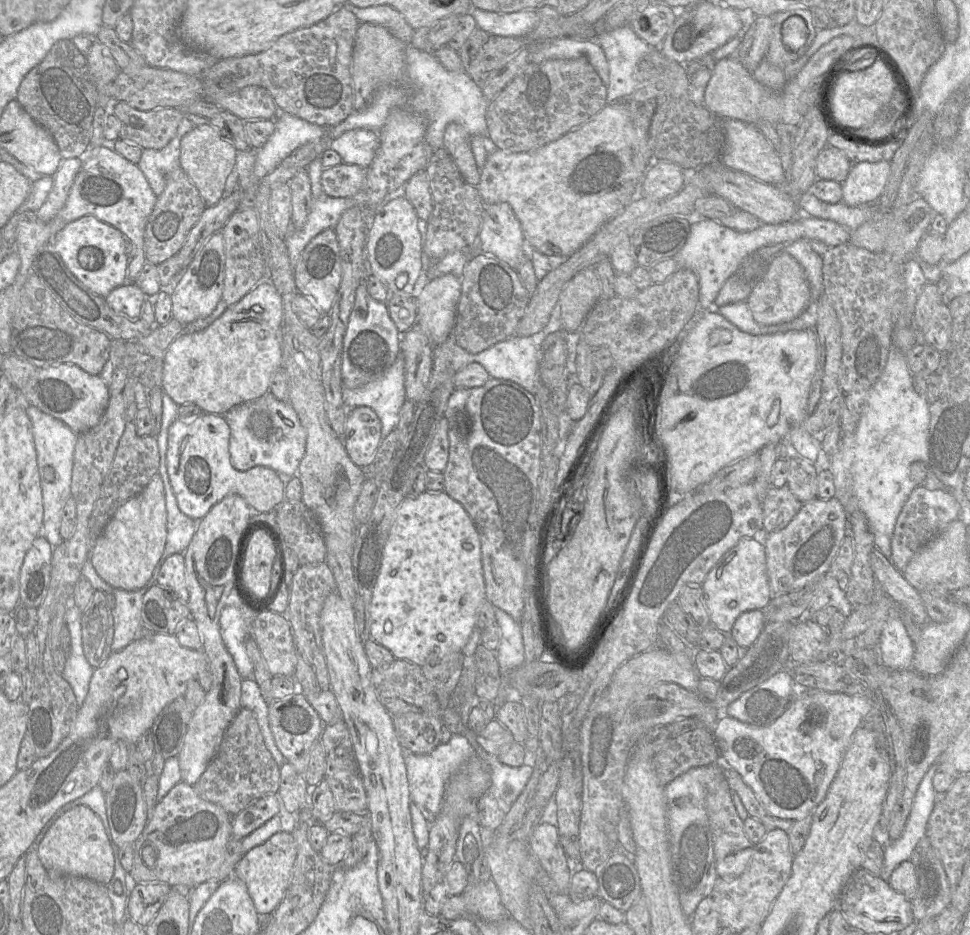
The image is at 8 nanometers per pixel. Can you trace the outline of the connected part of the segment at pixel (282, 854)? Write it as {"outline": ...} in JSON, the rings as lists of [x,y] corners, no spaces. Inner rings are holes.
{"outline":[[[280,831],[265,843],[245,853],[235,867],[233,876],[246,884],[254,907],[260,916],[270,916],[283,899],[294,872],[297,847],[290,832]]]}

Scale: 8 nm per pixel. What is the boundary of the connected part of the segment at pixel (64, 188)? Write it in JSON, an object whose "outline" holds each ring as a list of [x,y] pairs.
{"outline":[[[80,158],[62,159],[53,175],[53,186],[45,202],[36,212],[36,218],[47,222],[64,206],[75,177],[81,168]]]}

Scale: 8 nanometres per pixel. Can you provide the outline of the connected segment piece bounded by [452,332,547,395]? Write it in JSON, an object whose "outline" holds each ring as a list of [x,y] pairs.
{"outline":[[[543,332],[528,337],[514,335],[478,354],[471,354],[456,343],[452,352],[452,367],[457,372],[466,365],[477,362],[485,368],[490,378],[515,382],[535,395],[541,382],[538,374],[539,348],[546,335]]]}

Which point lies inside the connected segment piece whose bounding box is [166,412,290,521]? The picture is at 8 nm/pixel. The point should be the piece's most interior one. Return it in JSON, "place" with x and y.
{"place":[198,463]}

